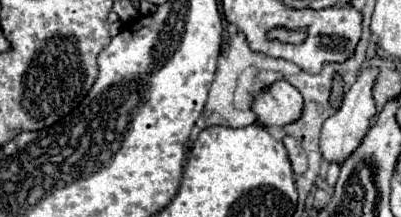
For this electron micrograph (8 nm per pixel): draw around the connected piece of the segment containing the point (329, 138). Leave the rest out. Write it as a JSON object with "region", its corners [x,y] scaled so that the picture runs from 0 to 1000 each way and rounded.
{"region":[[[910,318],[890,346],[890,373],[870,401],[870,419],[860,429],[855,447],[855,475],[850,493],[840,502],[835,530],[825,530],[810,567],[805,567],[805,594],[800,594],[800,705],[815,742],[840,742],[840,751],[855,751],[900,659],[900,641],[910,631],[915,594],[920,594],[920,567],[925,567],[925,539],[940,521],[935,502],[935,456],[925,438],[925,410],[930,410],[930,382],[935,382],[935,355],[940,355],[940,318]]]}

